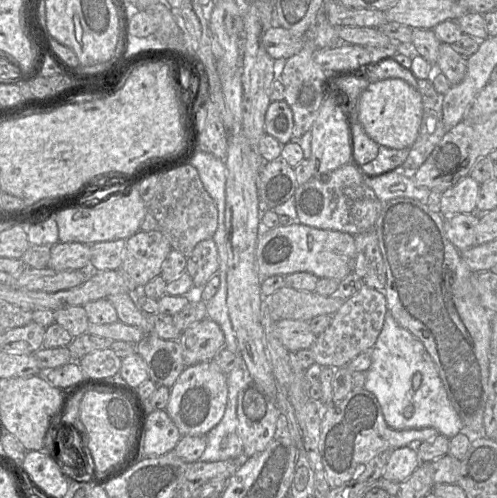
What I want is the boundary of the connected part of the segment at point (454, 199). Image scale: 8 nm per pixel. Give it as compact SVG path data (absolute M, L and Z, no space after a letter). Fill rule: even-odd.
M466 176L445 190L440 200L443 217L475 213L480 185L471 176Z

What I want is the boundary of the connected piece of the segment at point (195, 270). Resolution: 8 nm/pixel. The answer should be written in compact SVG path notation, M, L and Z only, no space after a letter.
M214 240L199 242L187 258L186 272L193 280L194 289L201 289L209 279L218 274L219 257Z

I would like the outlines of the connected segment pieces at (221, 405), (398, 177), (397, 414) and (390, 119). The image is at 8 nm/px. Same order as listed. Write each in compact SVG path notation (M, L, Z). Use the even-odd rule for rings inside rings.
M201 362L185 367L170 389L170 398L165 410L184 435L203 435L222 419L228 398L227 377L213 363Z
M403 165L379 176L364 175L364 181L381 202L405 197L426 203L431 190L416 186L411 175L405 172Z
M387 311L387 313L386 313L385 321L384 321L384 325L381 330L381 333L379 334L375 345L370 350L370 357L371 357L371 365L370 365L369 369L366 371L366 380L365 380L365 384L364 384L364 389L371 392L376 397L378 403L381 406L381 410L382 410L384 419L390 428L392 428L393 430L434 428L440 435L443 435L443 436L447 437L448 439L455 437L458 433L460 433L462 431L462 429L463 429L462 422L461 422L459 416L457 415L456 411L454 410L451 402L449 401L449 398L447 396L444 385L443 385L443 383L440 379L440 376L438 374L437 367L436 367L435 363L433 362L431 356L428 354L424 345L422 344L422 342L418 338L416 338L409 331L400 327L396 323L395 319L392 317L392 315L389 313L389 311ZM417 373L421 374L422 381L421 381L421 384L418 388L414 388L413 384L412 384L412 379L413 379L414 375Z
M374 78L362 93L358 119L367 135L379 146L393 149L411 148L415 143L423 117L422 96L406 81Z

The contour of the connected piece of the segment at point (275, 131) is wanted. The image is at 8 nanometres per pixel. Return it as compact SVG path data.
M283 101L270 103L265 114L265 133L282 145L293 140L294 117L289 105Z

